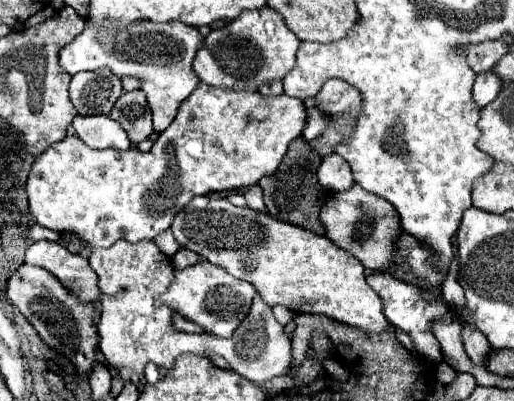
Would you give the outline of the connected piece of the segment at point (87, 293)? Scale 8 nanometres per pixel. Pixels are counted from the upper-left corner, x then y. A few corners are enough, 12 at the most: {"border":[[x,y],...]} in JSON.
{"border":[[34,242],[26,264],[52,272],[82,302],[100,300],[86,258]]}

